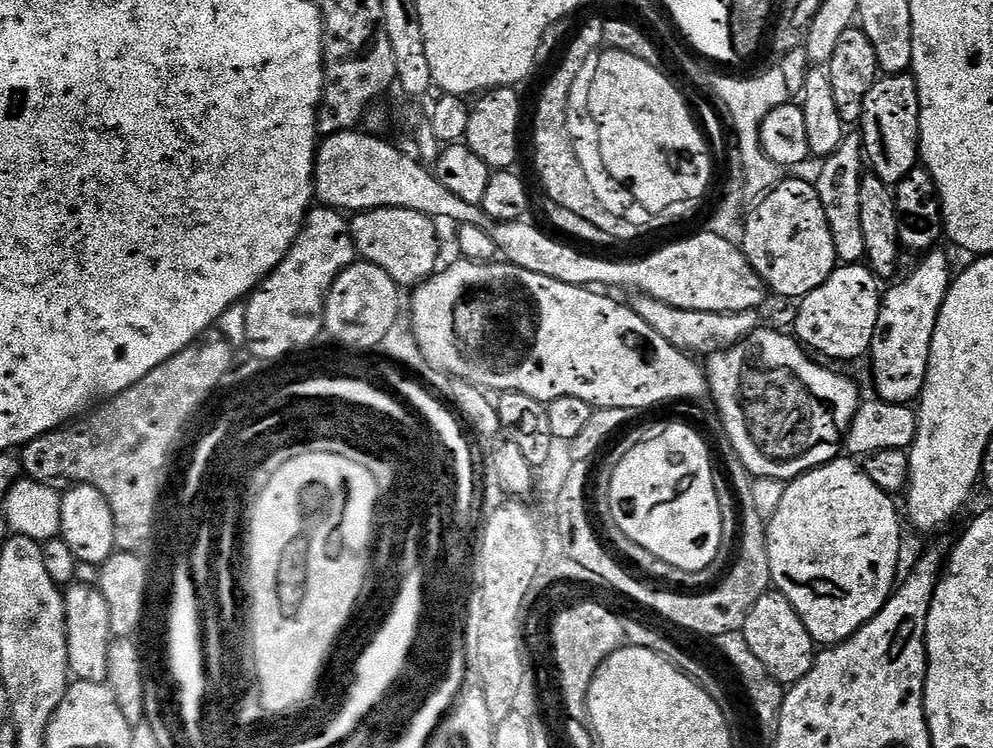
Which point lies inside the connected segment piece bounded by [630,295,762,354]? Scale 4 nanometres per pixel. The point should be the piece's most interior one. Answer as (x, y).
(690, 331)

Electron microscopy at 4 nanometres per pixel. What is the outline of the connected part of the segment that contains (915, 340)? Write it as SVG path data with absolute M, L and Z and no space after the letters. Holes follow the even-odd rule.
M939 250L923 253L916 269L901 284L893 283L892 289L883 293L878 314L878 326L870 349L872 380L876 383L875 395L887 404L911 405L919 401L924 388L930 358L930 342L934 326L942 310L942 302L954 279L948 256ZM896 284L896 285L895 285Z

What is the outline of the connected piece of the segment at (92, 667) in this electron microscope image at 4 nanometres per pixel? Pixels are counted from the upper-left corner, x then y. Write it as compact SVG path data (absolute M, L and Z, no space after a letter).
M73 583L63 593L63 598L69 673L82 682L105 683L110 666L110 646L114 639L110 630L110 606L106 598L102 598L99 587L91 584Z

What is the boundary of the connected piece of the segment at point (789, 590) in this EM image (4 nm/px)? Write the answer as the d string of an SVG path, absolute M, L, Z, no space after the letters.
M834 459L828 464L823 464L821 468L815 468L802 474L796 480L787 481L782 494L782 503L778 505L778 510L774 510L774 518L766 521L770 574L775 591L782 593L794 606L794 610L798 610L798 618L802 618L802 622L806 622L806 630L810 630L812 639L820 646L840 644L843 640L851 638L863 624L870 622L870 618L874 618L878 614L878 610L882 610L882 606L886 606L886 602L898 584L896 571L900 568L900 516L896 513L897 501L882 490L878 490L878 486L874 486L874 482L870 482L863 467L855 459L844 459Z

